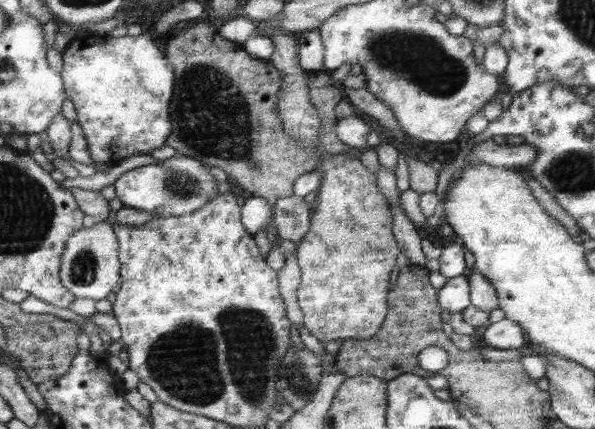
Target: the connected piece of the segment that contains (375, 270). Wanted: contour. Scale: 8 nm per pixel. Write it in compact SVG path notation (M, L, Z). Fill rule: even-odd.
M324 152L319 164L322 173L322 184L316 193L319 203L313 210L310 232L296 247L298 265L302 269L302 284L297 295L305 314L305 328L324 345L338 339L369 340L381 330L390 310L388 292L401 252L396 241L391 202L380 190L378 174L370 172L358 157Z

